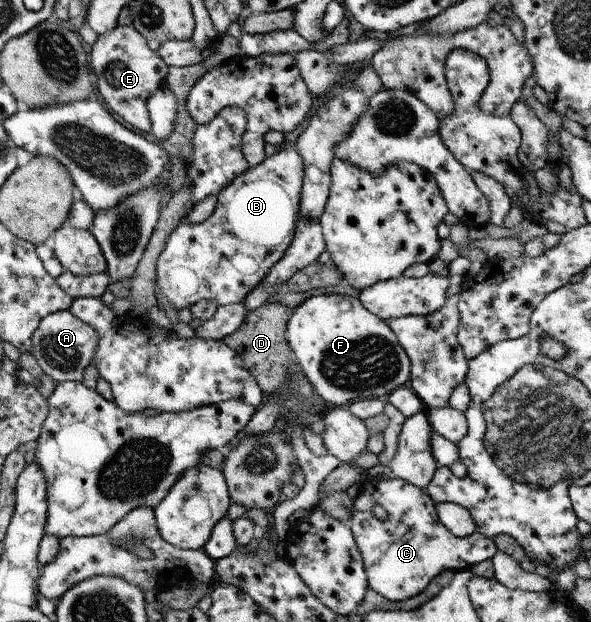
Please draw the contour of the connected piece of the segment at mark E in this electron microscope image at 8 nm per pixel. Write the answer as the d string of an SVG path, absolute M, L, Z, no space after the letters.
M119 25L113 32L98 35L98 40L88 47L88 51L95 83L98 84L98 92L106 102L106 107L134 128L151 133L152 118L148 103L158 88L168 88L166 78L169 67L166 62L156 51L150 50L145 37L133 25Z

